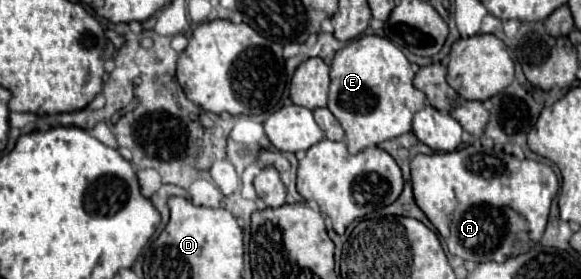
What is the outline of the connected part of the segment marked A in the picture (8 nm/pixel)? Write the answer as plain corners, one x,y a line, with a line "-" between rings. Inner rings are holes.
482,146
430,156
418,154
410,168
418,208
438,234
452,242
446,244
450,254
470,262
504,262
528,252
542,238
552,198
558,192
556,174
548,164
518,160
504,152
484,152

